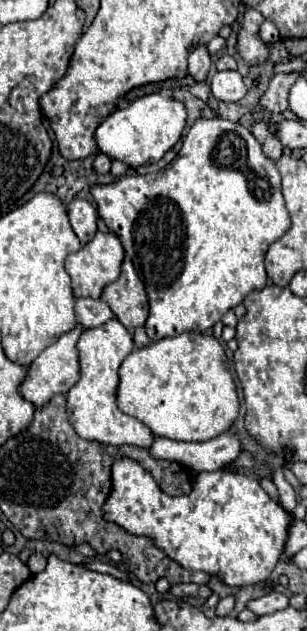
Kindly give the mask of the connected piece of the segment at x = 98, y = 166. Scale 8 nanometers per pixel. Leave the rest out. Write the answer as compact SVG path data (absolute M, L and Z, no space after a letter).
M98 154L92 162L92 168L98 172L98 174L108 174L110 172L110 166L112 166L112 160L106 156L106 154Z

